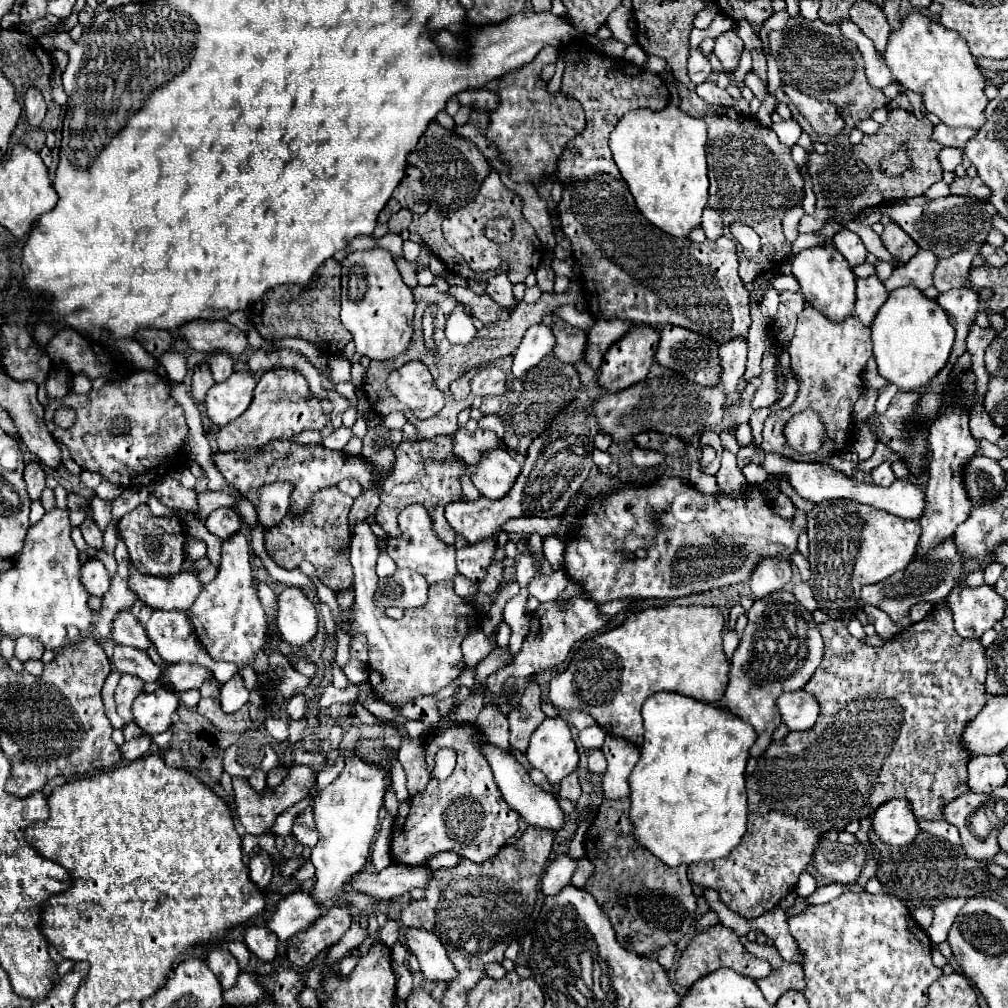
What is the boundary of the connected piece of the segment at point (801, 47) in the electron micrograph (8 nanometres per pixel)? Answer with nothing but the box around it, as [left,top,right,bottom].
[768,15,886,133]

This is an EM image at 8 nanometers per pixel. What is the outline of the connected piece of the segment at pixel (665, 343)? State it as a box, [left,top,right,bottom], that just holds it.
[654,325,720,385]

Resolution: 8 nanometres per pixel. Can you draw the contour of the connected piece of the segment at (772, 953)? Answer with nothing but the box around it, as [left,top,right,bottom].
[746,941,806,1005]

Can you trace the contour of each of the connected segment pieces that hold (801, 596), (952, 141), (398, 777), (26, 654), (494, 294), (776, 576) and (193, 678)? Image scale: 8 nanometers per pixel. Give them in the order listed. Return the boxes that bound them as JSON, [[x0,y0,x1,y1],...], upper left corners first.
[[792,583,818,611],[932,123,976,147],[390,757,410,805],[16,637,44,663],[486,273,514,307],[750,557,792,599],[160,663,210,693]]

